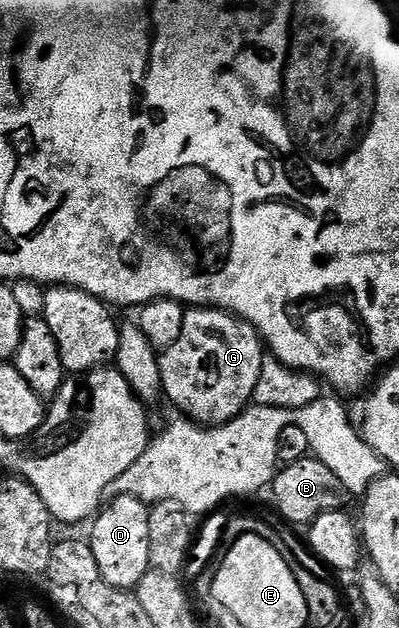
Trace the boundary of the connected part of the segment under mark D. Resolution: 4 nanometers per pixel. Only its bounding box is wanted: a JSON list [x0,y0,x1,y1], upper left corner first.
[88,497,151,591]

